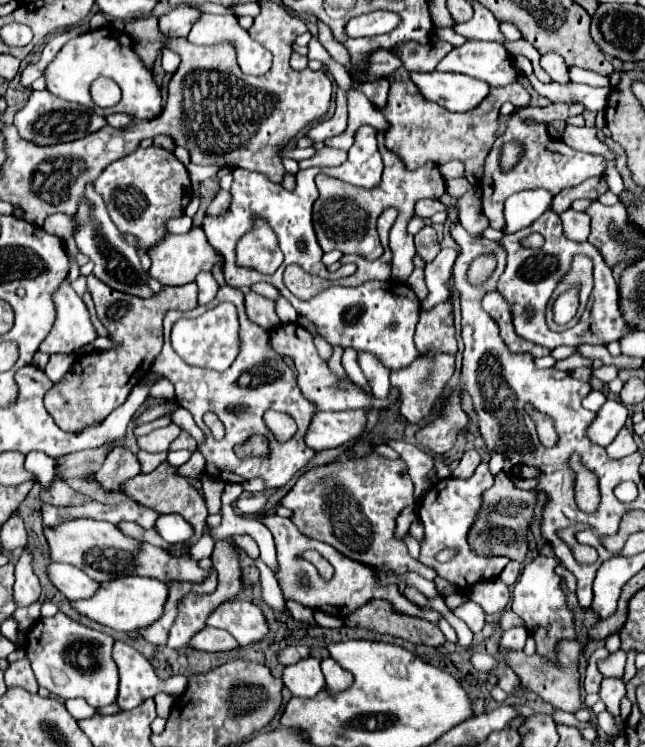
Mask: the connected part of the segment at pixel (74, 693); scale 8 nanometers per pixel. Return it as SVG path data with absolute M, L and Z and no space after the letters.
M56 613L54 617L40 619L38 625L34 625L28 631L26 637L30 639L28 647L26 647L26 657L32 663L32 671L34 671L40 687L46 687L50 693L54 693L60 699L82 697L92 707L106 707L106 705L114 703L114 699L118 695L118 669L114 667L114 661L110 657L112 645L114 645L114 639L110 635L106 635L102 631L96 631L96 629L90 629L90 627L78 623L78 621L72 621L64 613Z

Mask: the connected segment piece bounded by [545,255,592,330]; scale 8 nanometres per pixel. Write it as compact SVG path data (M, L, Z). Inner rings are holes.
M576 255L576 257L574 257L574 259L572 259L572 265L571 265L570 270L561 279L561 282L559 282L557 288L555 289L551 298L549 299L549 302L548 302L548 305L546 308L546 313L545 313L546 322L549 325L549 327L551 327L552 330L556 330L556 326L558 326L558 327L560 326L561 328L566 328L566 329L569 329L569 328L575 326L577 324L577 322L579 321L581 315L583 314L583 312L586 309L586 305L588 303L588 297L590 297L590 291L592 291L592 261L590 261L590 259L588 259L588 257L586 257L586 255ZM573 286L578 287L578 289L579 289L579 308L578 308L576 316L570 322L568 322L564 326L560 326L553 321L552 306L553 306L554 302L556 301L556 299L562 293L564 293L564 291L567 291L568 289L570 289Z

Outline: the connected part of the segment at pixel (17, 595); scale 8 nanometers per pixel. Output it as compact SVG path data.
M24 549L22 557L16 563L16 583L14 583L14 601L18 607L28 607L40 597L40 583L30 565L30 551Z

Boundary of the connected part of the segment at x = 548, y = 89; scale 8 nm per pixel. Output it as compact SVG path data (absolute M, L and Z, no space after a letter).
M534 75L528 77L530 85L534 91L550 101L578 101L585 106L585 109L598 113L606 108L608 97L612 87L590 87L586 84L568 83L568 85L558 85L550 83L544 85L540 83Z

